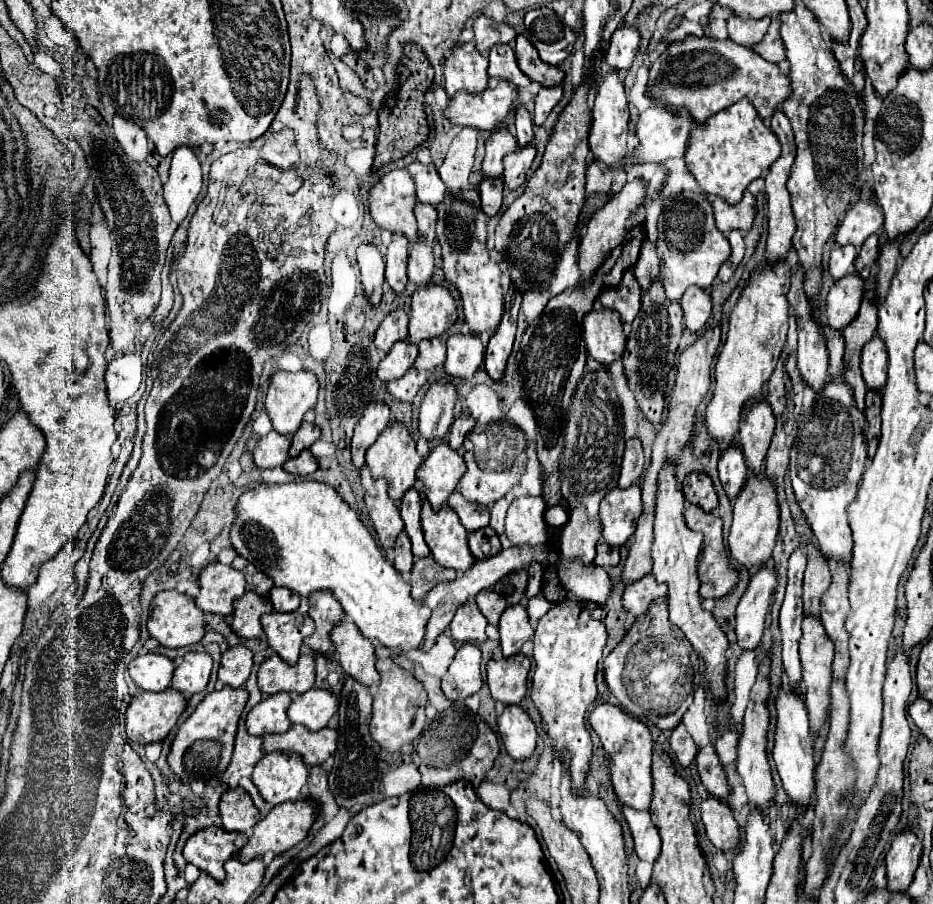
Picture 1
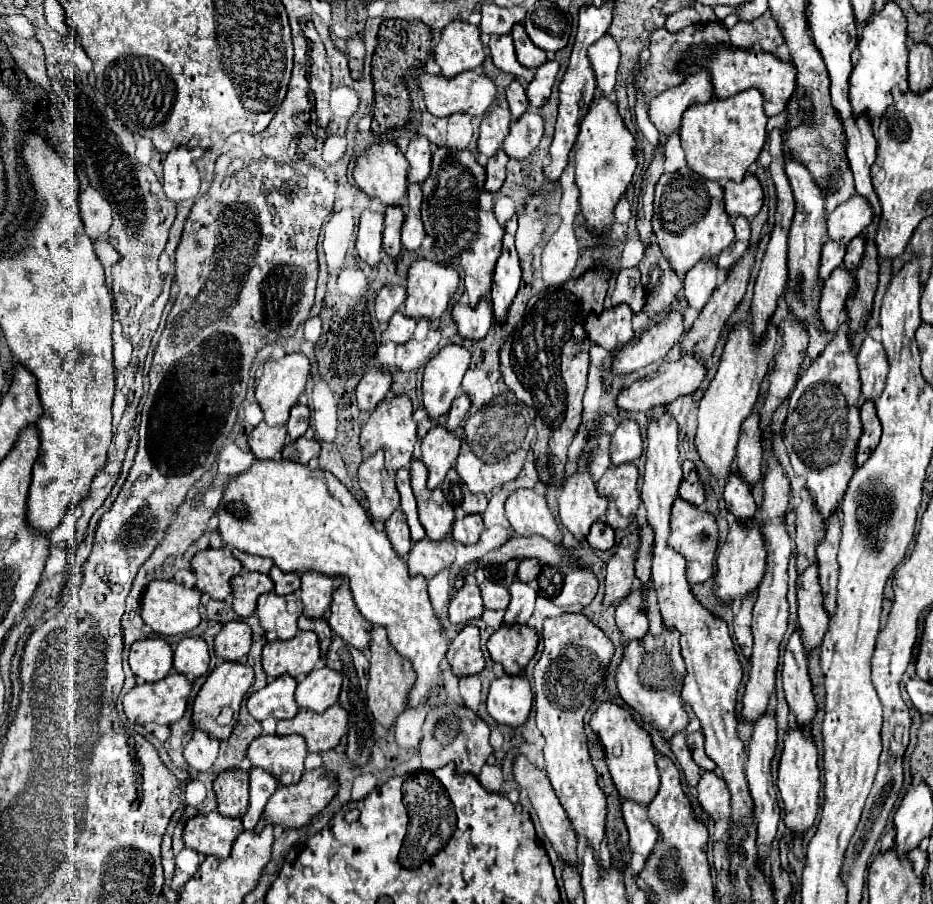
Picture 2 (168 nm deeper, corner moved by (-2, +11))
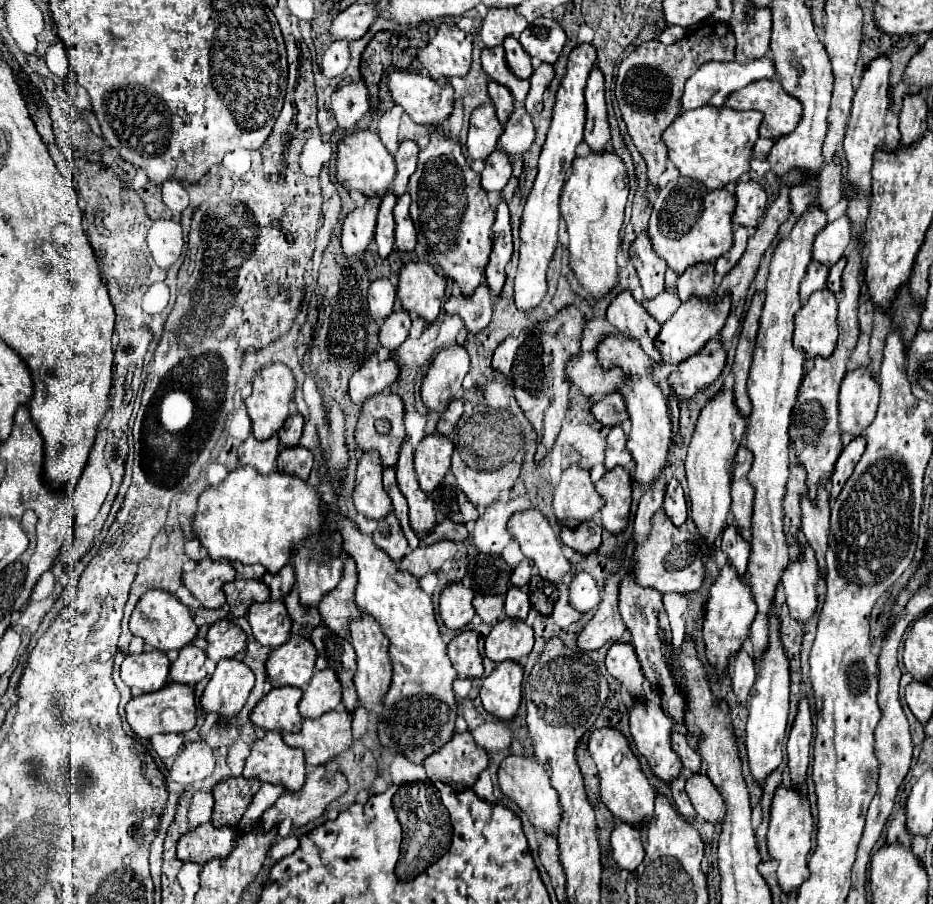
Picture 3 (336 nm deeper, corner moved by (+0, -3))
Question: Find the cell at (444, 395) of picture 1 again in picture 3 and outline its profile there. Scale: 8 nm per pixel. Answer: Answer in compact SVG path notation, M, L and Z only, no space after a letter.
M458 344L438 352L422 382L422 402L426 404L428 410L434 412L446 410L450 400L460 394L468 366L470 356Z

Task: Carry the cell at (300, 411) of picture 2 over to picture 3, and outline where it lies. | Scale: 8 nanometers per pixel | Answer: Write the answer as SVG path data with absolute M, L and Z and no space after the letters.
M292 414L286 418L282 430L278 432L278 438L284 446L296 446L300 436L302 436L302 426L304 426L304 418L300 414Z

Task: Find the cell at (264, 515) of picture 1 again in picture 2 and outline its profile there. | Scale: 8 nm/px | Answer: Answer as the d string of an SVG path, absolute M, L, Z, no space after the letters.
M256 460L250 470L230 480L218 508L218 518L220 536L232 548L254 556L272 558L272 562L284 572L318 572L330 578L344 578L350 586L360 614L370 624L386 628L388 640L396 648L396 652L412 662L412 668L416 672L416 684L410 692L408 706L414 708L420 700L426 700L434 688L440 686L438 664L448 650L448 642L444 638L444 632L440 630L438 618L434 616L426 590L426 580L422 576L412 578L408 574L406 562L394 552L386 532L376 530L372 520L366 516L364 508L334 474L324 470L312 470L292 460Z

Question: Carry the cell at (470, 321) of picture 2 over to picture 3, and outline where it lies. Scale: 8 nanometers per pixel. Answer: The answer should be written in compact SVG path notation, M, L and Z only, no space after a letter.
M484 282L470 296L464 296L464 294L450 296L444 302L444 310L450 316L458 314L464 320L466 328L476 334L476 332L480 332L482 328L488 326L490 316L492 316L492 294L490 294L490 288Z

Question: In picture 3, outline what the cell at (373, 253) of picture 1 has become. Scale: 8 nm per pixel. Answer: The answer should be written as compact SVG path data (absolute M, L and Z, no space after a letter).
M368 198L362 208L354 208L342 222L342 248L344 254L360 254L374 238L376 214L380 198Z

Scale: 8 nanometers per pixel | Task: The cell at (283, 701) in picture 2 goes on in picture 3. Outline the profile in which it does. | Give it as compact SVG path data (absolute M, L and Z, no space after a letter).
M284 686L272 688L254 708L250 720L254 726L266 732L298 732L302 726L302 716L298 712L298 702L302 698L300 688Z

